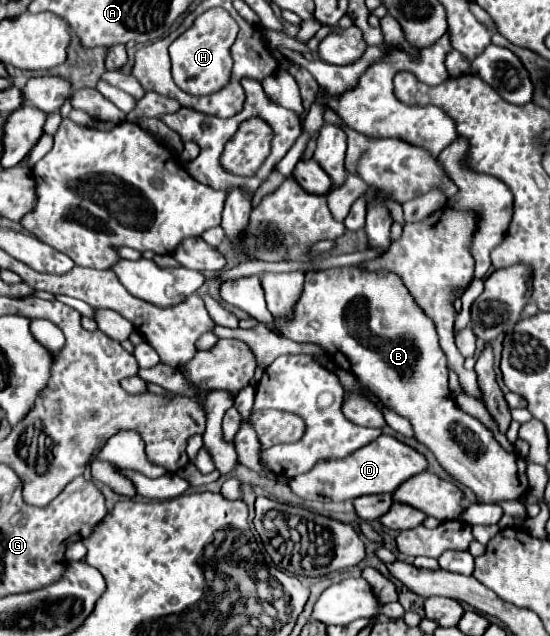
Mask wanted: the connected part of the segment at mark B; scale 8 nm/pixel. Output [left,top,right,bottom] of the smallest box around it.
[275,266,529,504]

